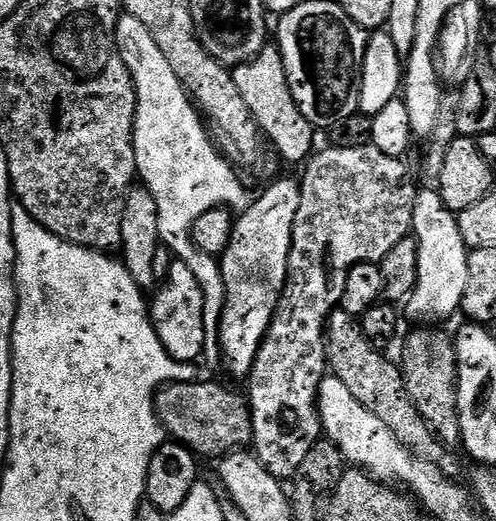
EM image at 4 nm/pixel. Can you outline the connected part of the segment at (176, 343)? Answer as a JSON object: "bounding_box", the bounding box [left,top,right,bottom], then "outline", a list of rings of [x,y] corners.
{"bounding_box":[149,259,205,363],"outline":[[[176,259],[169,267],[169,275],[154,290],[153,296],[155,298],[150,298],[149,301],[151,322],[157,331],[157,339],[161,339],[165,351],[169,351],[173,359],[182,363],[200,360],[205,347],[203,296],[193,271],[189,271],[189,267],[185,267],[183,261]]]}

